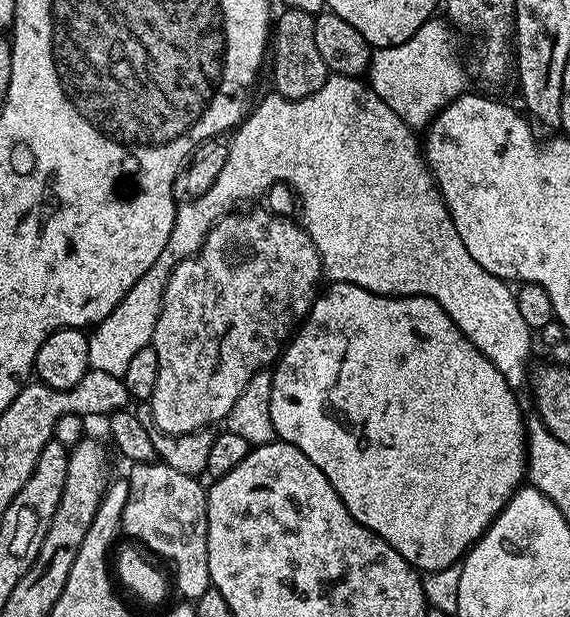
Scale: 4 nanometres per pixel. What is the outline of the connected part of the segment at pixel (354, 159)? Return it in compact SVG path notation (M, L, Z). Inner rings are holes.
M328 75L325 86L321 86L321 90L317 90L317 94L309 94L309 98L290 100L278 94L270 95L265 97L256 108L254 105L248 111L243 123L234 129L229 140L229 158L225 158L225 166L222 168L221 174L217 174L217 182L213 182L213 186L209 186L209 190L205 190L205 194L184 199L176 207L173 234L169 234L169 242L165 242L165 250L161 250L157 262L153 262L153 266L149 266L149 270L145 270L145 274L141 274L141 278L137 278L137 282L133 282L133 290L129 290L129 294L125 294L121 298L121 302L117 302L113 314L109 314L101 323L94 325L93 331L87 337L90 370L105 370L105 374L123 377L133 354L137 354L137 350L146 348L151 344L151 339L155 333L155 323L161 314L163 288L167 284L167 279L171 277L171 271L203 245L209 230L226 213L236 211L240 206L250 205L247 203L254 196L269 191L274 184L291 184L292 190L299 195L299 200L303 203L301 223L306 228L313 246L317 246L317 254L321 258L321 266L323 267L323 276L326 279L329 278L328 281L336 284L361 286L365 290L375 292L378 296L428 296L433 298L433 302L437 302L445 310L445 314L449 314L449 318L453 318L457 330L461 330L461 334L465 334L465 338L469 338L469 342L473 342L473 346L477 346L477 350L481 350L481 354L485 354L485 358L489 358L489 362L493 362L493 366L497 366L497 370L501 370L505 382L509 382L509 386L513 389L522 389L523 379L527 376L527 355L531 352L533 330L529 326L525 326L525 318L521 318L521 314L517 311L517 302L512 285L508 281L489 274L489 270L485 270L485 266L479 265L473 258L473 254L469 254L469 250L465 250L465 242L461 242L461 234L457 234L457 226L453 226L453 218L445 206L443 195L439 193L431 169L427 167L424 149L421 147L420 141L419 144L415 141L416 133L413 129L401 118L397 118L397 114L393 114L393 110L389 110L389 106L385 106L385 102L381 102L381 98L372 90L370 83L354 76Z

